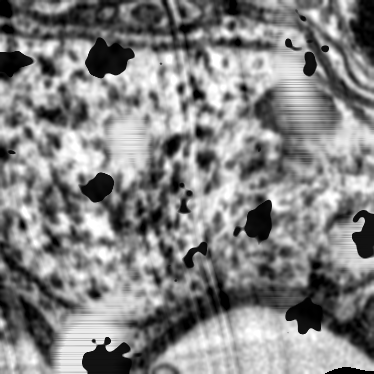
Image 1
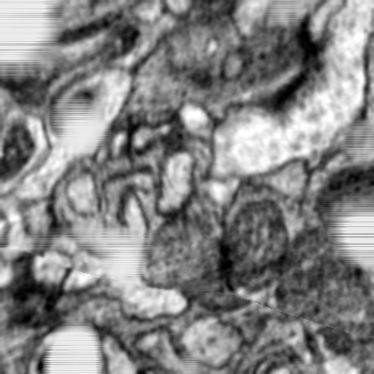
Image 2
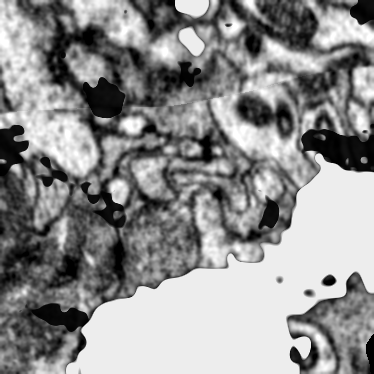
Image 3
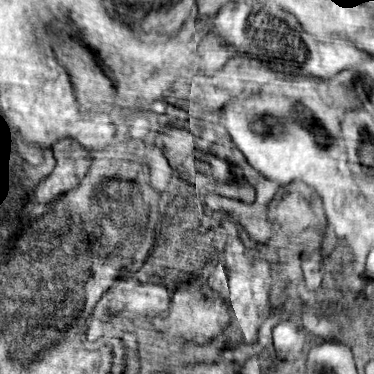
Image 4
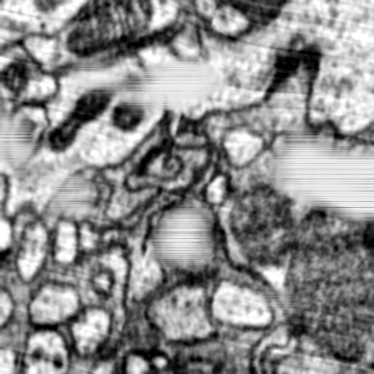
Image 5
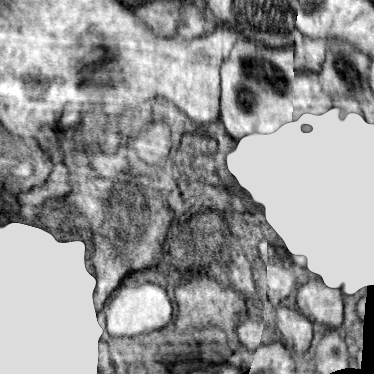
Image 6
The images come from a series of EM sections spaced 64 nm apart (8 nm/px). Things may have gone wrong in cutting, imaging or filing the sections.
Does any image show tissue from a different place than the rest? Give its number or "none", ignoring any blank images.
1

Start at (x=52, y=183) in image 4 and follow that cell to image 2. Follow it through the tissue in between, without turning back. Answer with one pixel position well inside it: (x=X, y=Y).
(x=290, y=180)

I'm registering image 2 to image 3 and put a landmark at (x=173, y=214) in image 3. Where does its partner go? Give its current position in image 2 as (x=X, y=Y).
(x=160, y=230)

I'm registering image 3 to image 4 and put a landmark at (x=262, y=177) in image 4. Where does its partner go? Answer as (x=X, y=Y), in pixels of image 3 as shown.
(x=240, y=154)

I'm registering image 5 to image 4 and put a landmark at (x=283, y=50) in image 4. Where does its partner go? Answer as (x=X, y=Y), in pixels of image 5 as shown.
(x=103, y=33)

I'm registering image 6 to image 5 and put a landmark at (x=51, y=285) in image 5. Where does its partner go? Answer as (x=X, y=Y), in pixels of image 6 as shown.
(x=319, y=287)

